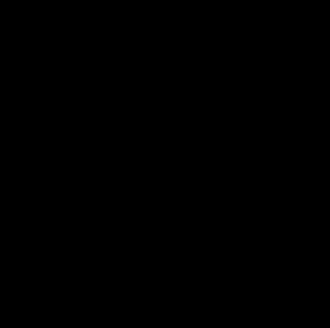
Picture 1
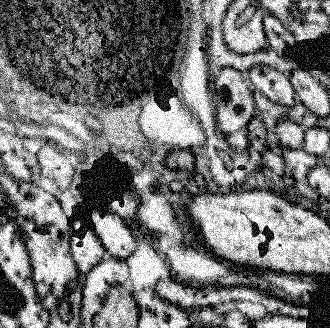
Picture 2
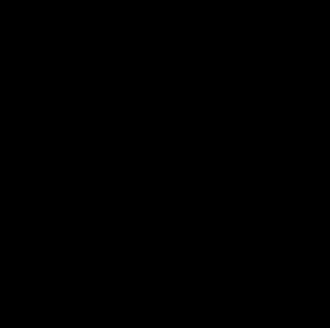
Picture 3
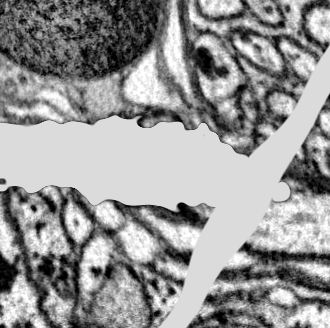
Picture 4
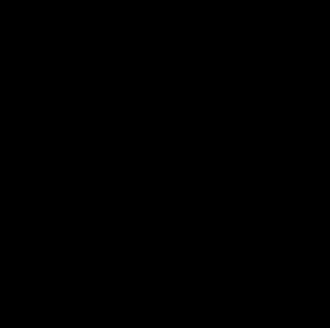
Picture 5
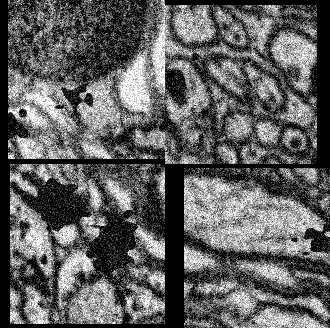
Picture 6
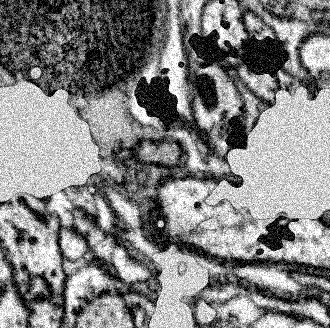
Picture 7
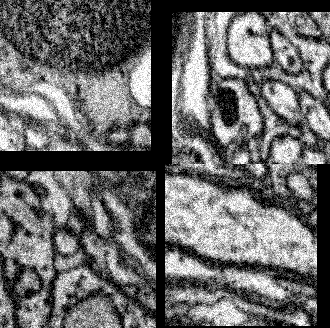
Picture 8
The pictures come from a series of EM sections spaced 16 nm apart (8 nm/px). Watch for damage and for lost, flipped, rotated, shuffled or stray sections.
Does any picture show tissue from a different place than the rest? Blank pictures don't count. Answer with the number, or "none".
none

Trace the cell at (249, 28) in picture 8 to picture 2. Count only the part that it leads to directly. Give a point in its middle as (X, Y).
(251, 37)

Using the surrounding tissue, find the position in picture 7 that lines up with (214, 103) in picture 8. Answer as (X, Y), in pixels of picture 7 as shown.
(193, 91)

